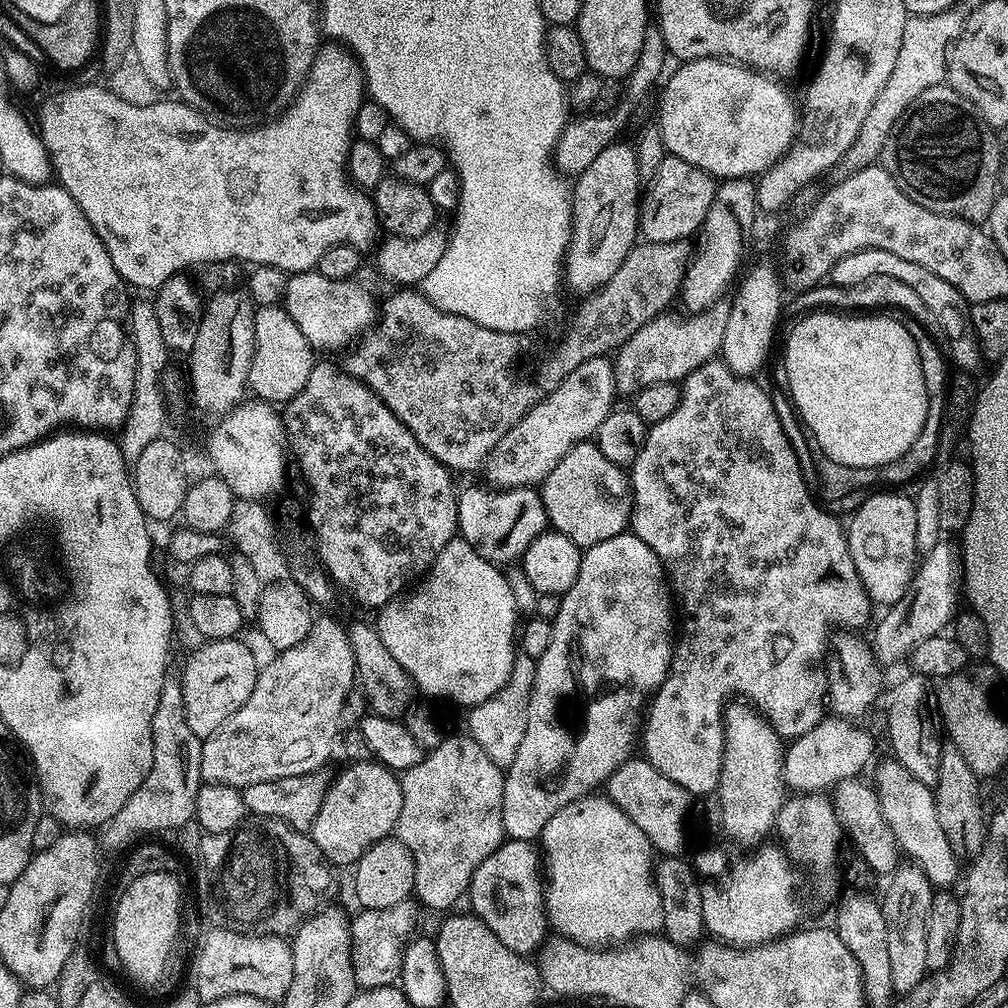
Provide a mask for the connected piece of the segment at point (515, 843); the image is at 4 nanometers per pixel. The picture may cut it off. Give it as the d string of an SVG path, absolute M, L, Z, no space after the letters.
M505 839L504 843L498 846L498 850L494 850L494 854L490 854L490 858L486 858L486 862L478 866L478 870L474 870L474 878L466 893L467 903L472 903L471 911L491 930L494 938L498 938L502 946L514 950L514 954L526 957L541 951L550 932L548 916L544 913L545 885L542 883L542 860L537 849L535 852L532 847L533 845L526 840Z

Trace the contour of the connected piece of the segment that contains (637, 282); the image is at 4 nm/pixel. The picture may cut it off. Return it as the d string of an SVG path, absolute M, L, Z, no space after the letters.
M688 240L637 243L630 254L626 254L622 266L614 270L614 278L587 293L589 296L577 306L556 345L537 356L532 356L531 335L490 330L470 322L470 318L443 312L420 290L393 291L396 293L384 305L379 305L374 323L347 353L349 356L342 363L343 371L362 381L380 398L408 427L410 434L414 434L417 442L445 468L456 474L483 469L494 446L498 446L498 442L538 403L541 396L554 391L566 374L578 370L578 366L582 366L582 362L590 362L590 358L619 349L633 334L642 330L642 326L671 309L668 307L672 300L674 304L677 299L693 251L693 245Z

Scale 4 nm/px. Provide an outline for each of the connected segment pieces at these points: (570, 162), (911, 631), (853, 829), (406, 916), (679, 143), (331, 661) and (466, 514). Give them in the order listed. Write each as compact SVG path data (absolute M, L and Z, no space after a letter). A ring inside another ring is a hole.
M650 26L646 30L646 38L642 38L642 50L638 54L638 62L634 62L634 70L630 70L628 76L622 80L622 98L617 100L616 105L609 112L589 111L588 116L580 116L569 119L565 124L564 130L556 143L554 160L557 167L565 173L570 172L571 177L577 177L606 146L617 143L621 139L620 131L628 124L628 119L636 112L636 104L640 104L648 96L648 91L652 87L661 83L665 75L664 63L669 63L668 47L664 45L664 39L660 33L659 27Z
M941 542L930 550L928 557L923 559L919 570L912 577L910 601L902 599L891 605L880 621L877 619L876 633L870 636L872 652L881 665L896 664L899 660L907 661L912 651L926 638L939 636L951 625L957 611L956 588L958 592L958 552L947 542Z
M860 778L840 781L830 796L832 809L836 811L847 839L848 836L852 839L852 844L856 847L855 855L868 863L880 878L884 878L895 872L902 863L900 843L894 838L894 830L890 830L886 818L882 818L879 791L862 781Z
M403 900L398 906L386 906L382 910L366 908L351 917L352 966L357 989L387 988L399 981L404 945L416 924L416 912L410 905L408 900Z
M723 58L690 60L679 67L672 77L669 75L663 81L664 93L660 96L658 123L667 155L682 158L682 162L690 162L690 166L698 166L698 170L720 182L759 177L761 172L774 167L788 155L798 136L798 104L796 112L791 94L772 77L775 75Z
M328 616L313 619L305 640L273 657L257 671L250 698L214 734L203 737L203 783L243 790L274 778L301 776L323 769L336 744L338 748L340 719L348 695L358 684L354 650L350 650L345 627Z
M535 487L488 488L468 488L459 493L456 502L458 532L478 554L497 566L504 566L507 560L519 561L530 542L544 533L549 527L548 515Z

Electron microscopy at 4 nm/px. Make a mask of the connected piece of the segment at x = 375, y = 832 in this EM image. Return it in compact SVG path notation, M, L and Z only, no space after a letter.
M369 758L347 765L329 783L328 792L322 798L322 810L314 818L310 835L322 850L329 864L355 865L357 860L374 846L374 842L393 835L402 810L402 790L400 776L385 764Z

